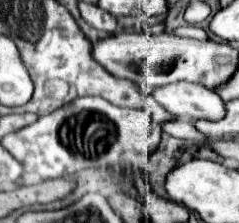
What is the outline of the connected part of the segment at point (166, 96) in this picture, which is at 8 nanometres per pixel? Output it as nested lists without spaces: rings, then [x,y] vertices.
[[[177,81],[161,85],[151,89],[151,97],[177,119],[215,121],[223,117],[223,101],[219,99],[219,95],[199,83]]]

